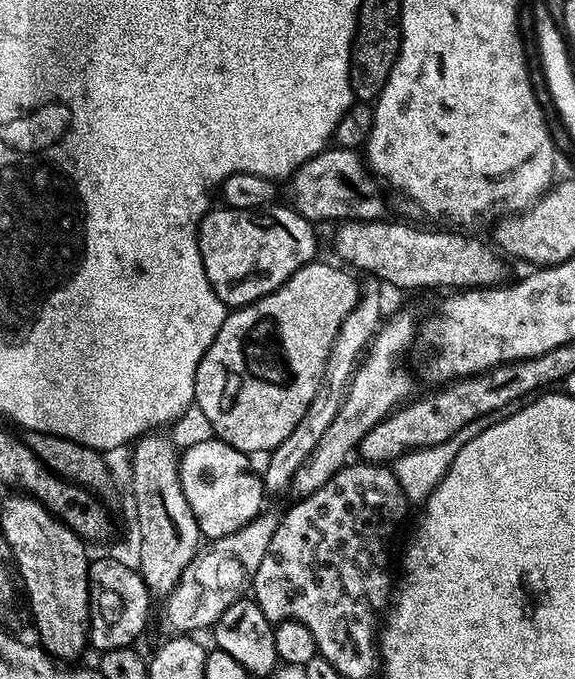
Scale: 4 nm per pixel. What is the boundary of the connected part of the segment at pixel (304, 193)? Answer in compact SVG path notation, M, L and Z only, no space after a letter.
M330 146L319 152L314 158L303 164L290 178L293 207L307 221L350 220L366 221L379 220L385 217L385 204L376 196L366 194L366 174L368 168L363 158L350 148L335 148Z

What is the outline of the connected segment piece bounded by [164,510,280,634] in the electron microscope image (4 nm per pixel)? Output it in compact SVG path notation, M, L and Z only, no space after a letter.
M261 511L242 530L211 541L197 552L164 602L166 620L173 631L190 634L194 630L213 627L226 608L249 591L262 558L266 558L270 538L274 538L274 530L280 524L280 516L268 511Z

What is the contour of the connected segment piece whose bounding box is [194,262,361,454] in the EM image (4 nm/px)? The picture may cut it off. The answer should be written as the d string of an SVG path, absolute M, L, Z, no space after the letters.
M304 264L278 290L253 304L229 311L222 322L222 330L218 330L202 362L198 362L194 382L195 407L200 407L209 426L216 431L213 433L238 450L268 454L286 441L318 391L326 360L343 319L359 302L361 285L347 267L335 268L328 264L319 268L318 264Z

